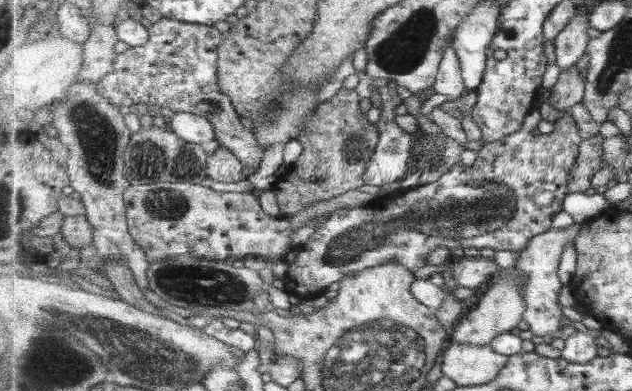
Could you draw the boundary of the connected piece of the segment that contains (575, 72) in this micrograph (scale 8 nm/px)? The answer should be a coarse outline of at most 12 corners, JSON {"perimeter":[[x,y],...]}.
{"perimeter":[[579,67],[562,70],[544,97],[553,109],[571,112],[584,101]]}

